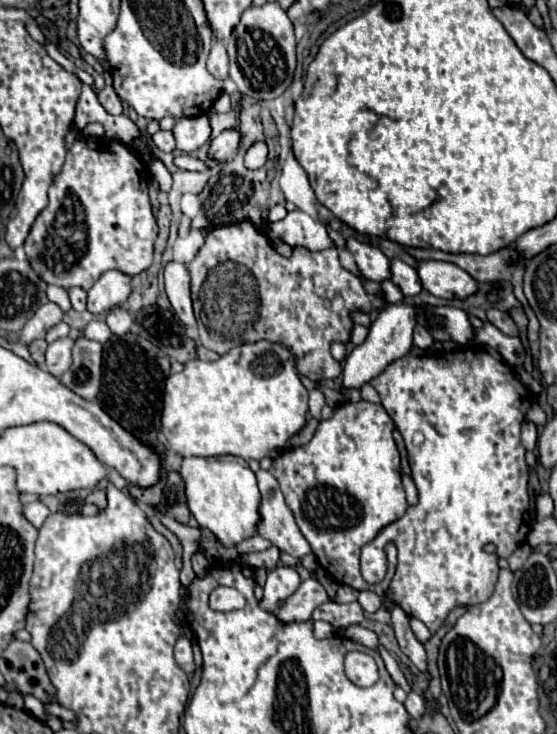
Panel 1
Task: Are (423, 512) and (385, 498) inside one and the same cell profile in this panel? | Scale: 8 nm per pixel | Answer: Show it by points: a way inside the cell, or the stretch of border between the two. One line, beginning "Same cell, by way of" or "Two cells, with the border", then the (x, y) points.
Two cells, with the border (369, 543), (375, 539), (375, 536), (387, 524), (391, 524), (391, 522), (395, 522), (397, 518), (403, 516), (407, 511), (408, 505)

